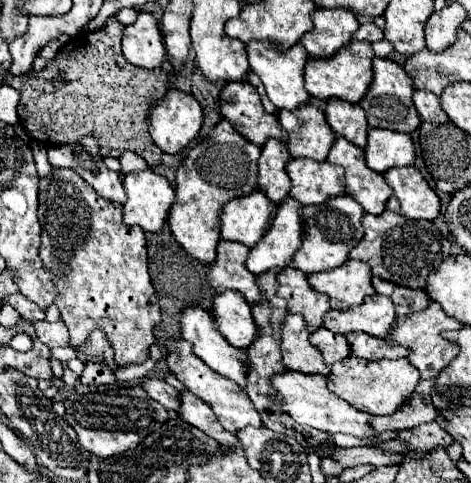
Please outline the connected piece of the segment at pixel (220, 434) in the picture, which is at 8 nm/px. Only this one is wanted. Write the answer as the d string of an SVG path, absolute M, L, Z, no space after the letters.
M188 390L180 392L180 396L182 396L180 418L184 422L200 428L204 434L208 434L210 438L218 440L220 444L228 444L228 446L236 446L238 444L238 438L220 426L214 410L206 402L202 402L198 396L194 396Z

